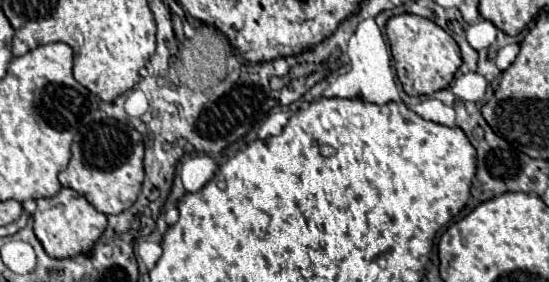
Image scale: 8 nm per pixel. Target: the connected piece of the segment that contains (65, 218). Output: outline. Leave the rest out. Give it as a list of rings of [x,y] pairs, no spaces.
[[[63,187],[57,195],[47,199],[37,199],[37,211],[33,213],[33,229],[41,245],[45,247],[47,255],[55,259],[65,257],[77,257],[81,253],[87,253],[103,235],[107,227],[107,217],[99,213],[85,197],[75,193],[69,187]]]

